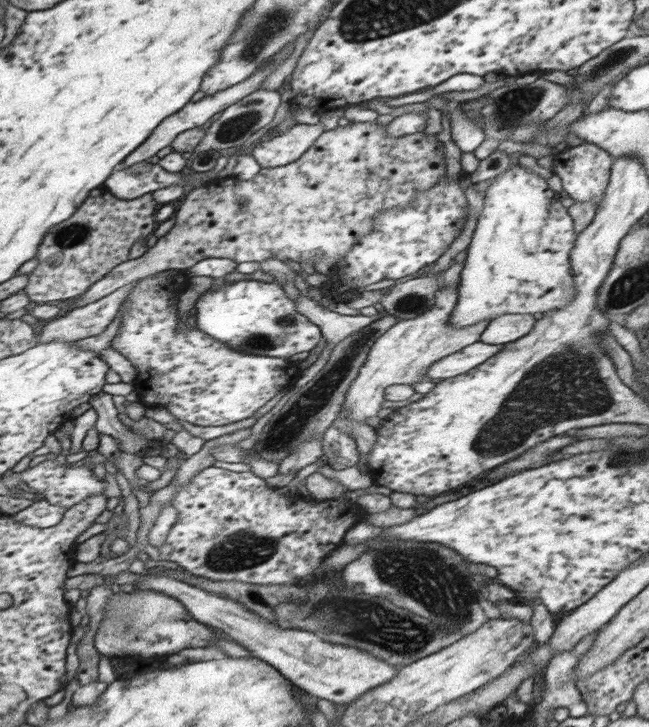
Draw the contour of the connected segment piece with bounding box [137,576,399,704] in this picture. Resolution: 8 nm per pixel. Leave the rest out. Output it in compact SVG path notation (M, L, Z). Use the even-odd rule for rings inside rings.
M146 576L137 584L142 589L162 592L180 601L194 620L229 634L232 640L247 648L252 656L268 662L292 684L317 699L324 698L333 704L353 704L362 694L390 682L398 674L399 666L386 664L368 652L330 643L323 639L323 635L307 630L282 628L277 622L256 614L242 603L196 588L174 576Z

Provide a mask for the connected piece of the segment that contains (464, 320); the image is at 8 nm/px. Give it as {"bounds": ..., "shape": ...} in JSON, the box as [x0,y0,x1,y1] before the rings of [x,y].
{"bounds":[450,163,577,327],"shape":[[[516,163],[492,181],[485,194],[472,243],[458,284],[458,303],[450,315],[454,327],[466,327],[504,314],[545,314],[559,310],[574,297],[569,256],[577,234],[566,207],[560,203],[559,193],[548,188],[546,179],[529,172]]]}

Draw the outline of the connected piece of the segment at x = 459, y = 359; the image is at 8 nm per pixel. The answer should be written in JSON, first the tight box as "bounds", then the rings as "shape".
{"bounds":[423,341,504,382],"shape":[[[480,341],[475,342],[454,354],[434,362],[432,367],[428,368],[423,374],[425,381],[438,382],[475,369],[486,359],[496,355],[502,347],[504,345],[494,346]]]}

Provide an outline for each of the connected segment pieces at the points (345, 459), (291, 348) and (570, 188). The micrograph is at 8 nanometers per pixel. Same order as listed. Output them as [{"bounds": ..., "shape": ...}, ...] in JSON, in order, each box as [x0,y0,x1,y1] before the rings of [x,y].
[{"bounds":[322,426,359,470],"shape":[[[334,426],[327,428],[322,437],[322,450],[328,460],[326,464],[336,470],[358,467],[359,451],[352,434],[342,432]]]},{"bounds":[189,280,323,358],"shape":[[[245,280],[205,292],[189,316],[203,333],[246,354],[289,358],[312,351],[323,339],[320,327],[299,314],[277,282]]]},{"bounds":[552,142,614,204],"shape":[[[585,142],[556,154],[552,162],[552,171],[561,178],[563,190],[574,199],[574,202],[594,201],[600,204],[609,183],[613,162],[614,157],[609,152],[602,150],[598,145]]]}]

